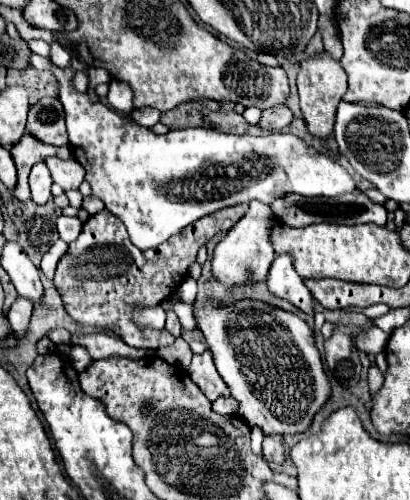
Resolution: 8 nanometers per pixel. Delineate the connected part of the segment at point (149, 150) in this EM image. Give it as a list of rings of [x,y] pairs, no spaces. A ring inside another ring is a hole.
[[[29,52],[29,64],[49,68],[59,80],[59,100],[65,108],[73,156],[83,164],[93,196],[101,198],[105,208],[123,220],[131,242],[141,250],[159,246],[205,214],[253,198],[271,204],[289,192],[309,198],[333,198],[357,190],[355,180],[341,164],[293,134],[253,138],[205,128],[179,128],[167,134],[153,134],[149,128],[125,120],[103,102],[93,104],[87,94],[71,88],[71,72],[85,68],[81,60],[73,58],[73,68],[61,70],[51,60]]]

